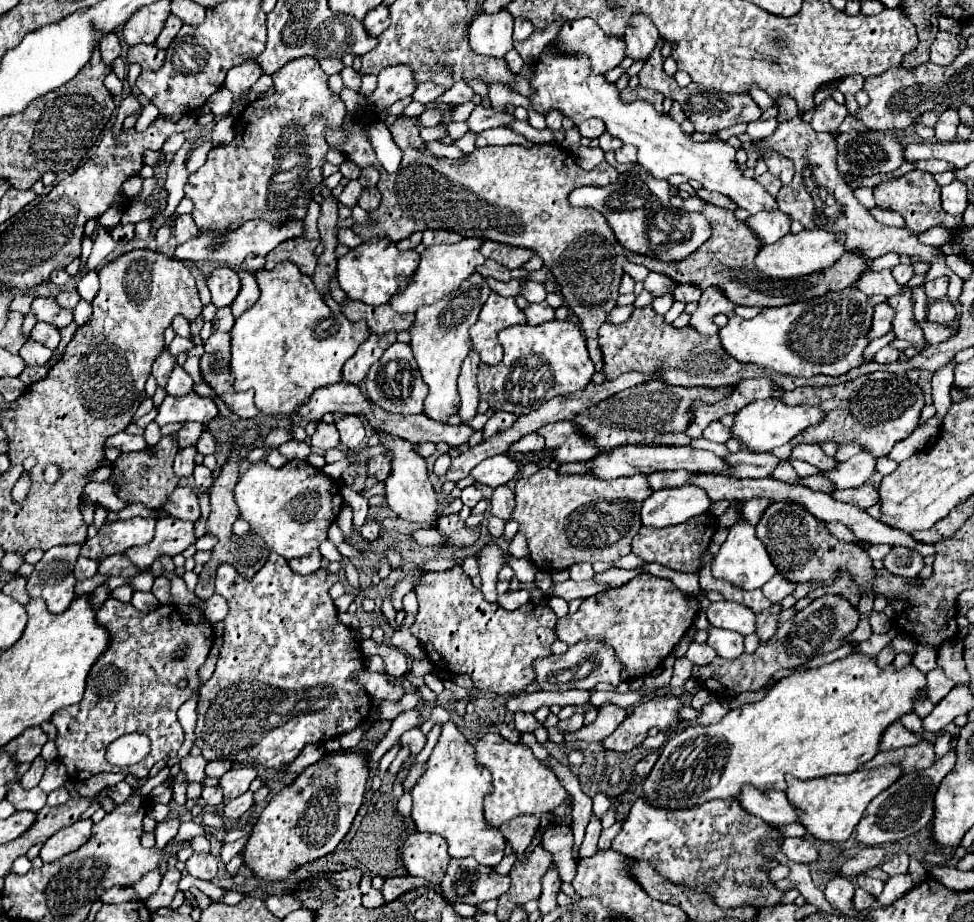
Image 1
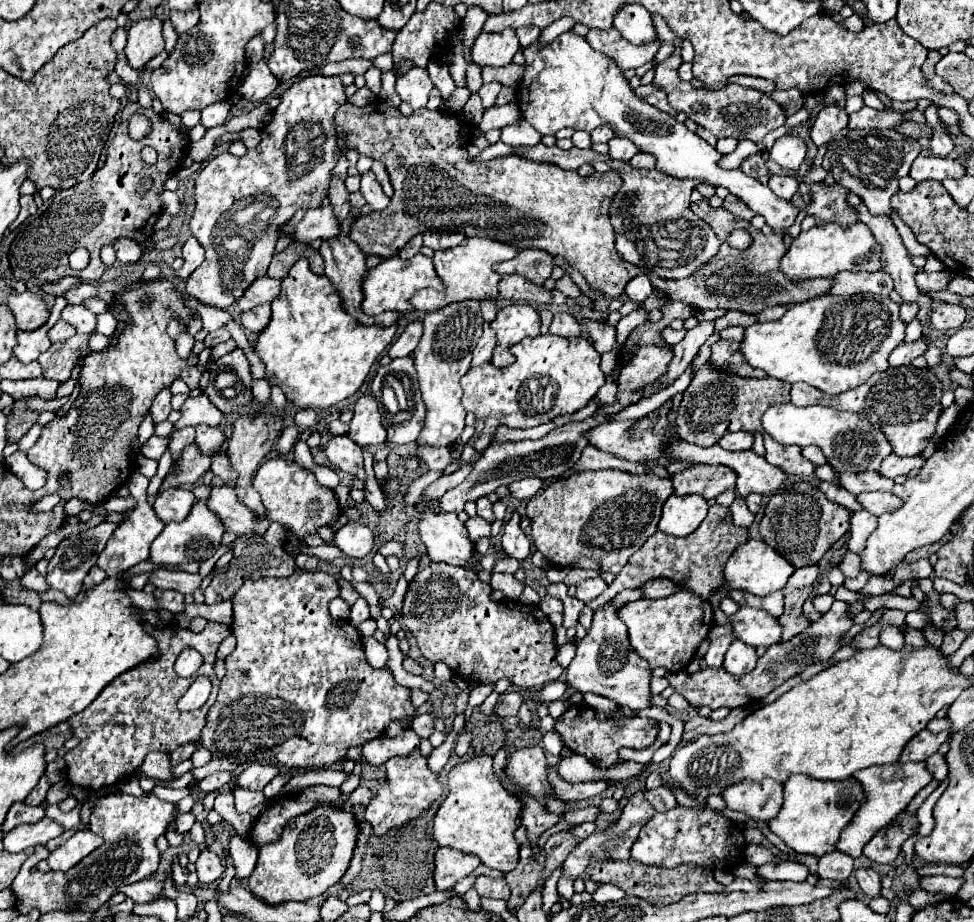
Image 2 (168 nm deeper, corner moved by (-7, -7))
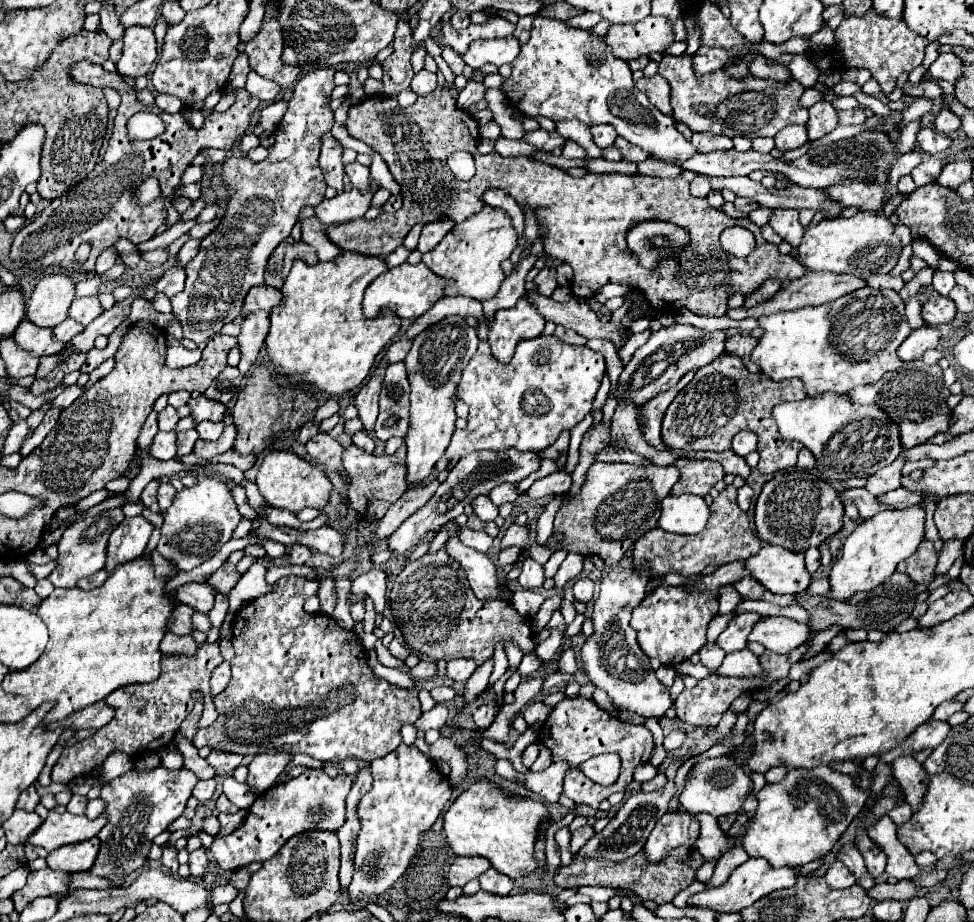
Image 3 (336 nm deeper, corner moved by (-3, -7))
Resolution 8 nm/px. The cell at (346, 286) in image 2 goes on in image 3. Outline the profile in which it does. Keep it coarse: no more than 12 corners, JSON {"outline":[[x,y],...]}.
{"outline":[[315,216],[301,220],[301,240],[319,260],[341,254]]}

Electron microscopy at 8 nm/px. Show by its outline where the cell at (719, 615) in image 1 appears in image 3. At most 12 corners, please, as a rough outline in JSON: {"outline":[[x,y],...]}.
{"outline":[[761,618],[749,634],[775,654],[811,640],[805,624],[791,618]]}

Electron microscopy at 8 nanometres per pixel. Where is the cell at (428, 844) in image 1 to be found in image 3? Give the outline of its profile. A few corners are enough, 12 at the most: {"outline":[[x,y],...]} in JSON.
{"outline":[[455,858],[449,886],[465,886],[491,868],[485,858]]}

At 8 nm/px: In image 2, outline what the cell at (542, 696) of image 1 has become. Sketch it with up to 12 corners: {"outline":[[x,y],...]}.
{"outline":[[505,692],[495,708],[501,718],[517,716],[523,696]]}

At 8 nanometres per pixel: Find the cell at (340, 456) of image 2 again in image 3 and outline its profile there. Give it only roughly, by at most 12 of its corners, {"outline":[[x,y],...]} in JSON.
{"outline":[[343,452],[349,506],[383,518],[407,490],[395,456]]}

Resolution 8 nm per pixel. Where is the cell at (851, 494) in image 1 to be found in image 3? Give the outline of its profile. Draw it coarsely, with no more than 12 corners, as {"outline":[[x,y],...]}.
{"outline":[[899,488],[879,496],[879,502],[893,508],[921,504],[919,492]]}

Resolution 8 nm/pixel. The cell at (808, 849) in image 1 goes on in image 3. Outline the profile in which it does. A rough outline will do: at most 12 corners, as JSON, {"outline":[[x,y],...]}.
{"outline":[[833,862],[825,880],[833,888],[847,888],[857,882],[841,862]]}

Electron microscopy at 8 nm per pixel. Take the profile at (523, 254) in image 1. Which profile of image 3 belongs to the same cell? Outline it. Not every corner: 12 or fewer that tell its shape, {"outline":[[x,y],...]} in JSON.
{"outline":[[545,266],[535,282],[539,294],[551,296],[557,288],[555,268]]}

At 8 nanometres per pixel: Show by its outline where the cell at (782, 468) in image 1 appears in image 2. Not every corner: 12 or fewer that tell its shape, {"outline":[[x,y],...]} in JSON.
{"outline":[[803,448],[803,456],[813,464],[827,462],[823,450]]}

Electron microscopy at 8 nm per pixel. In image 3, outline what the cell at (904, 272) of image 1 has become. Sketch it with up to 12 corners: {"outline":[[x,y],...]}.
{"outline":[[937,272],[931,284],[947,296],[955,286],[953,272]]}

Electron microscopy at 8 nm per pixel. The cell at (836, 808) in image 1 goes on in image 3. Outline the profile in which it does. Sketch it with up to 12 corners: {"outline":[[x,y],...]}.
{"outline":[[829,766],[757,792],[751,858],[799,868],[831,852],[867,792]]}

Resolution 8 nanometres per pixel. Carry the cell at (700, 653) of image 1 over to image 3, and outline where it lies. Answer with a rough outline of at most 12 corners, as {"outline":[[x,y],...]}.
{"outline":[[757,612],[737,614],[717,644],[729,654],[747,646]]}

